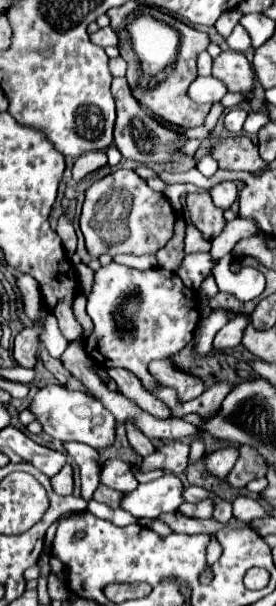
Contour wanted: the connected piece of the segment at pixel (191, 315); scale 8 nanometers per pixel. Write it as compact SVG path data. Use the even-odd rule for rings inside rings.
M111 263L111 267L101 267L95 273L95 285L91 295L87 297L87 315L93 321L93 333L85 339L87 355L105 369L123 367L139 377L143 389L155 395L171 409L171 417L179 419L187 413L197 413L203 419L211 419L219 409L227 393L233 389L227 381L217 381L209 389L195 397L193 401L179 401L177 391L171 387L159 385L153 375L149 375L149 363L153 359L165 359L169 353L179 353L195 333L199 323L197 301L193 297L193 307L189 301L185 305L185 285L171 273L167 277L161 269L139 271L133 267L125 267L119 263Z

